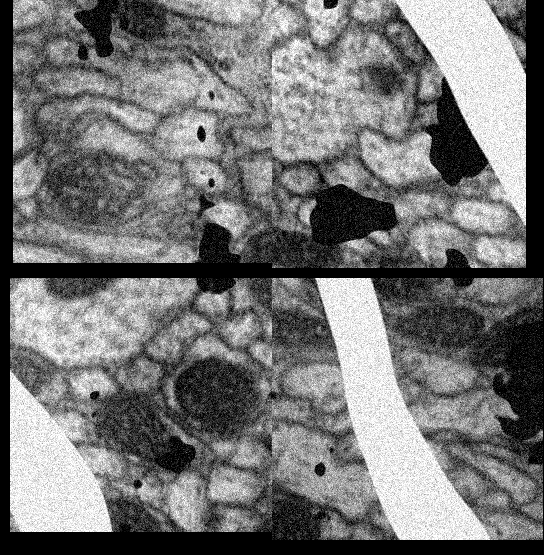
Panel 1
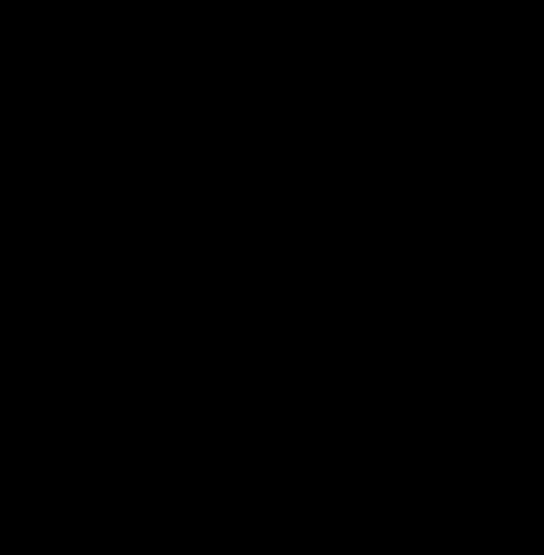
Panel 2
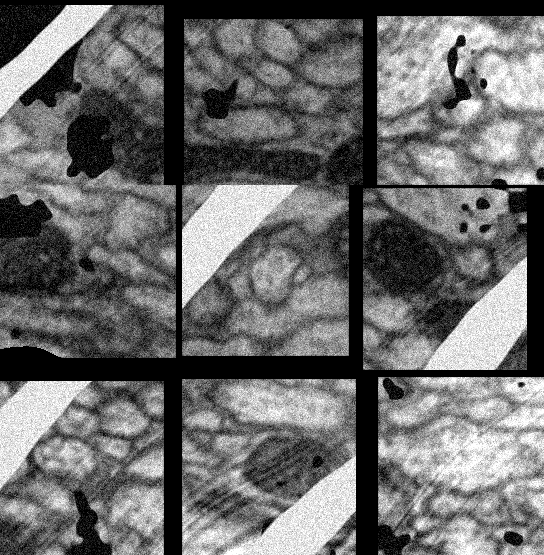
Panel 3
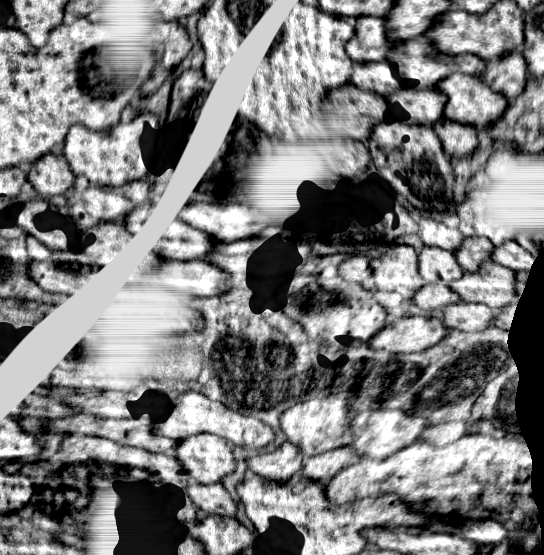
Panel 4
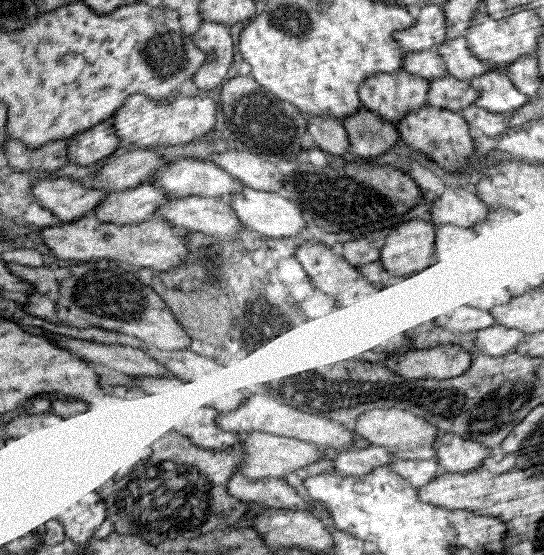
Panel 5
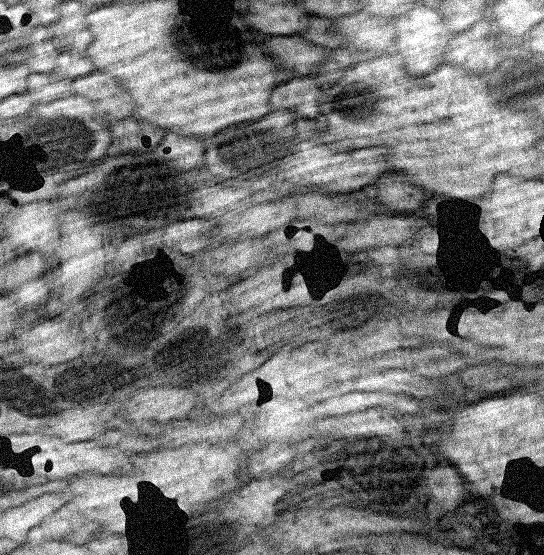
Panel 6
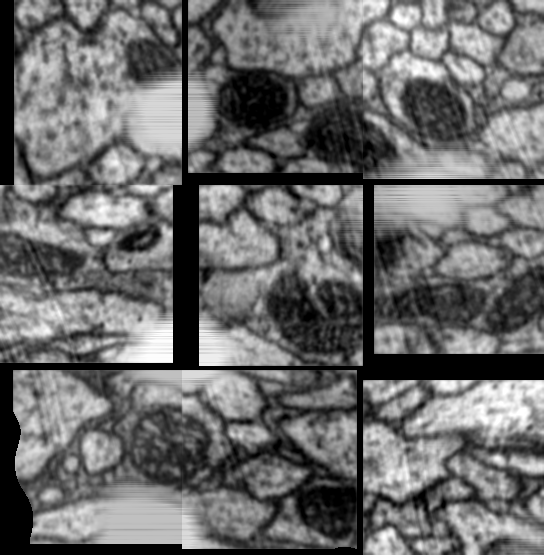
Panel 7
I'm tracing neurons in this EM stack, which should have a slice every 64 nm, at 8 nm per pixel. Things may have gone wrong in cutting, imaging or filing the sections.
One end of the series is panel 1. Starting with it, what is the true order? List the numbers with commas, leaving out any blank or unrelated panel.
1, 6, 7, 4, 5, 3

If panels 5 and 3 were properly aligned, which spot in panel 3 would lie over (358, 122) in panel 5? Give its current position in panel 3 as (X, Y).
(511, 248)

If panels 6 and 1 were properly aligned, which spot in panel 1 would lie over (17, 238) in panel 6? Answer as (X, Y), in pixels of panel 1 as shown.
(240, 495)

